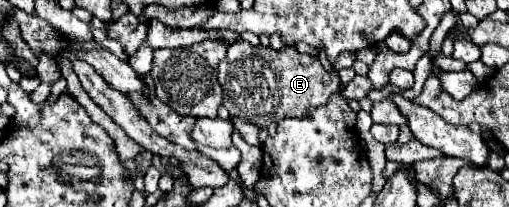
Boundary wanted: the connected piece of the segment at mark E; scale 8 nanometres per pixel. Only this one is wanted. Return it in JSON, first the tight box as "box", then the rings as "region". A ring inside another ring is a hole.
{"box":[219,40,339,128],"region":[[[237,40],[227,48],[227,56],[219,62],[219,82],[223,86],[223,106],[231,116],[243,118],[259,128],[285,118],[301,118],[309,108],[323,106],[327,98],[339,90],[339,76],[325,72],[321,62],[311,54],[299,52],[295,46],[273,50],[271,46],[251,46]]]}

